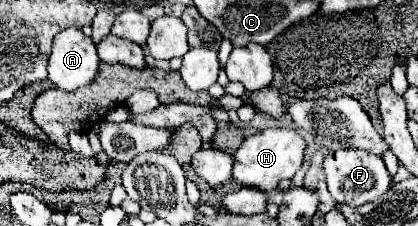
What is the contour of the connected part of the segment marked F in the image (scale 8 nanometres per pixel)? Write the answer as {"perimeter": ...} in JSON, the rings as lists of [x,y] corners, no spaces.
{"perimeter":[[[340,149],[324,157],[323,168],[328,189],[336,203],[348,203],[350,207],[360,207],[368,201],[374,201],[384,191],[388,191],[392,177],[382,161],[382,157],[372,155],[370,151],[360,149]]]}

